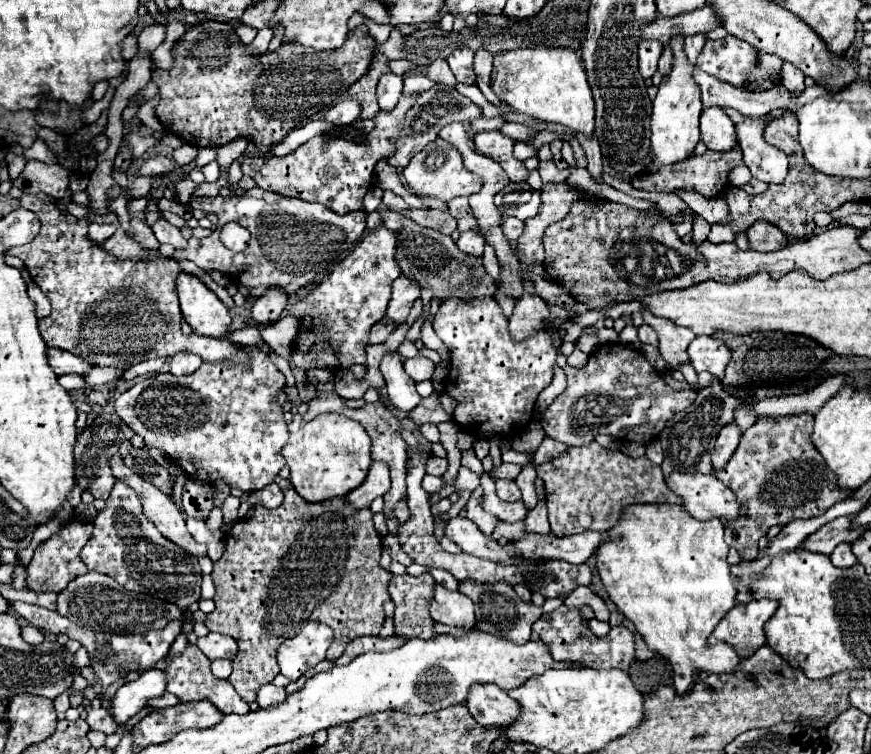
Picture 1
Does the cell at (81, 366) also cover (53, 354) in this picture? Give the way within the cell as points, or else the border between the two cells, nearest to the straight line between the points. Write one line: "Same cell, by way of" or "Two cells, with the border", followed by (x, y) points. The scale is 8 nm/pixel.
Same cell, by way of (67, 362)

